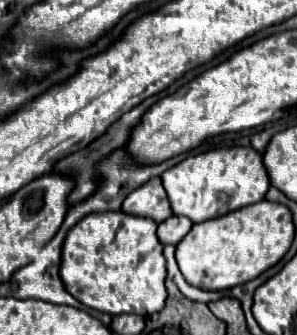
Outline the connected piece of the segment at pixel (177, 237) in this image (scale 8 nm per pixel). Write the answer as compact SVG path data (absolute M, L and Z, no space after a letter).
M170 216L166 222L158 224L158 240L162 244L178 244L192 228L192 222L186 216Z

